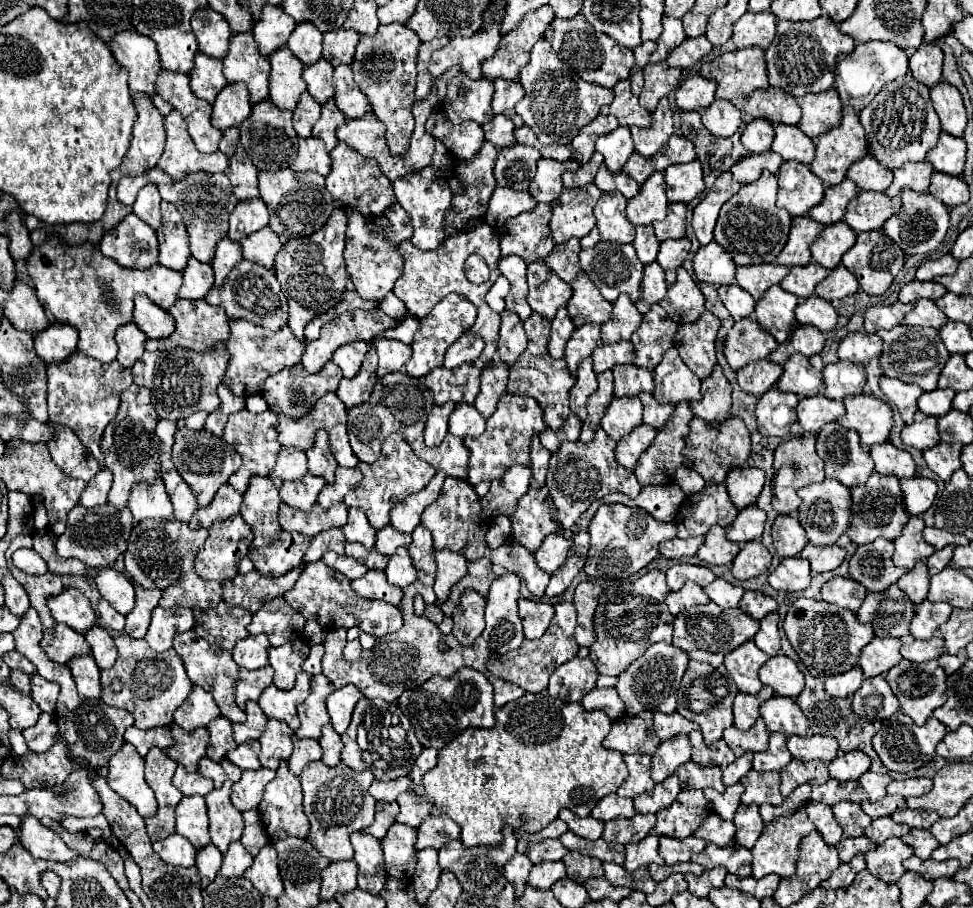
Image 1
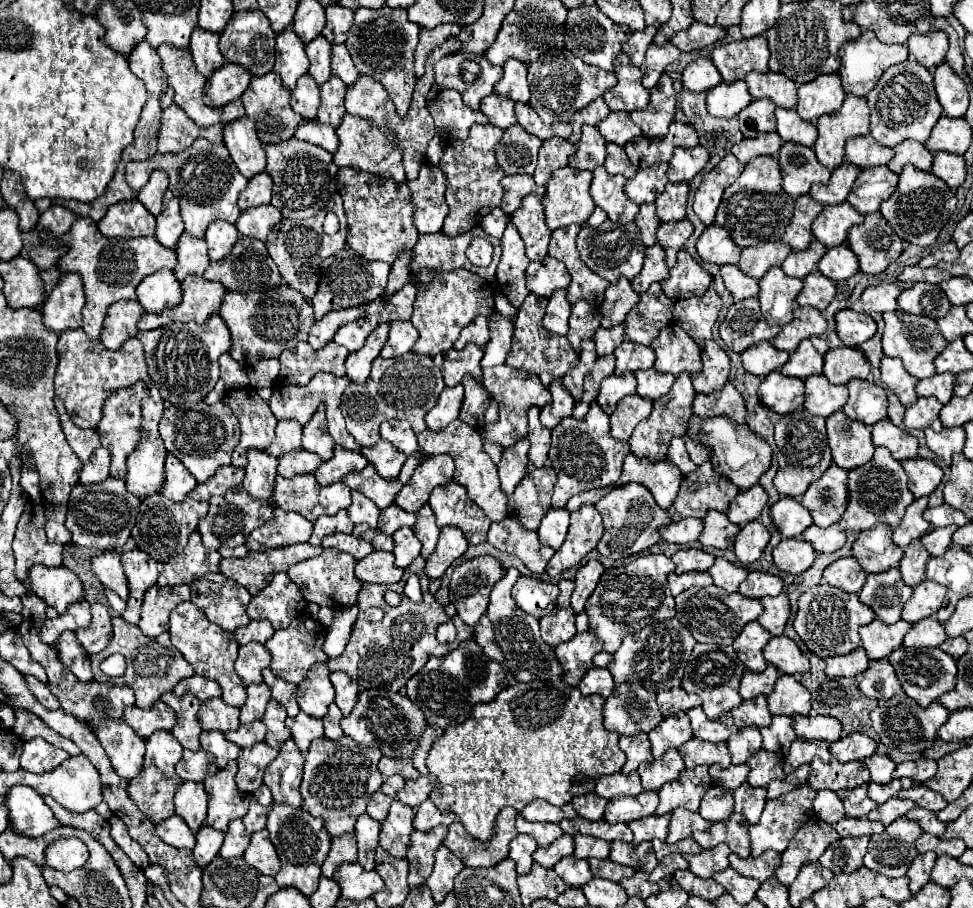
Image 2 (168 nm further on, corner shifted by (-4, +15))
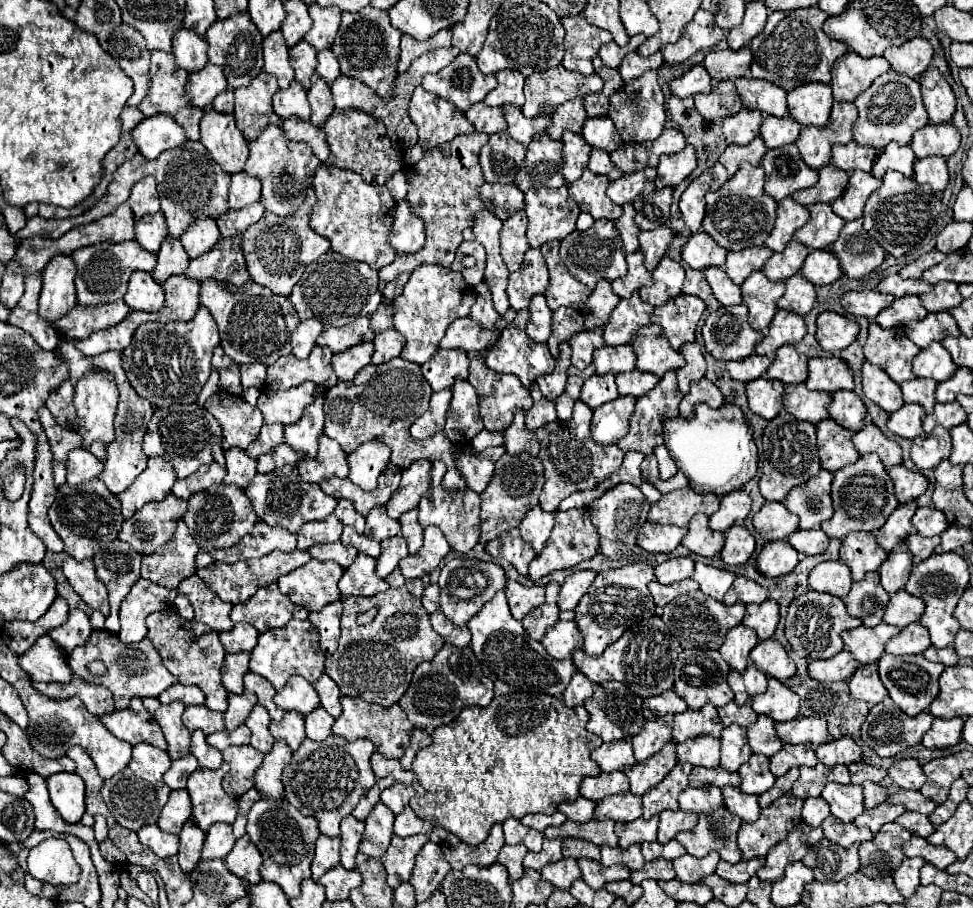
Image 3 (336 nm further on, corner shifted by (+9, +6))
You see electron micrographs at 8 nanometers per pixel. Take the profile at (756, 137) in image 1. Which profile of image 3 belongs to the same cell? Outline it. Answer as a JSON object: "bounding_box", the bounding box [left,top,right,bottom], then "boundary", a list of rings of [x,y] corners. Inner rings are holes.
{"bounding_box":[723,109,763,145],"boundary":[[[741,109],[737,115],[723,119],[723,133],[727,137],[727,143],[739,143],[739,145],[751,143],[759,135],[761,119],[763,117],[759,111],[749,109]]]}

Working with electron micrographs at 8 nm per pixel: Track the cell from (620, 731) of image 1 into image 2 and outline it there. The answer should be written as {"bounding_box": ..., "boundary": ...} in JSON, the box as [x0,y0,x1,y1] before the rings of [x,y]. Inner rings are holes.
{"bounding_box":[604,684,662,736],"boundary":[[[618,684],[604,704],[604,726],[624,736],[634,736],[638,732],[650,732],[662,720],[656,704],[656,694],[644,690],[640,684]]]}

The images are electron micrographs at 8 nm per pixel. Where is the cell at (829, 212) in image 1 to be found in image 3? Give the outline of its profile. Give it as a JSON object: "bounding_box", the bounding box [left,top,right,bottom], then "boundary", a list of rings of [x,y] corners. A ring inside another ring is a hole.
{"bounding_box":[793,165,849,207],"boundary":[[[825,165],[819,169],[819,181],[813,187],[795,193],[793,199],[805,207],[815,203],[833,203],[837,197],[843,195],[847,181],[849,175],[843,169],[837,169],[835,165]]]}

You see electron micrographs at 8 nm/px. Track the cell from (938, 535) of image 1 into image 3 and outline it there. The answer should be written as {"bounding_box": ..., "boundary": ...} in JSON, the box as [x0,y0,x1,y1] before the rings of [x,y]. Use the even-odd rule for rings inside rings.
{"bounding_box":[913,507,949,537],"boundary":[[[919,507],[917,513],[913,515],[913,525],[919,531],[919,535],[923,535],[923,537],[941,535],[943,529],[949,527],[945,515],[935,507]]]}

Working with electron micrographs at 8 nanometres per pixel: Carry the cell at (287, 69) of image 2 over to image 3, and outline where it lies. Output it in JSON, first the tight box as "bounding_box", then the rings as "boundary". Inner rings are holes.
{"bounding_box":[263,31,295,89],"boundary":[[[275,31],[263,39],[263,59],[265,59],[263,71],[275,75],[281,89],[287,89],[287,85],[295,79],[293,69],[289,65],[287,51],[289,51],[289,47],[285,45],[281,31]]]}

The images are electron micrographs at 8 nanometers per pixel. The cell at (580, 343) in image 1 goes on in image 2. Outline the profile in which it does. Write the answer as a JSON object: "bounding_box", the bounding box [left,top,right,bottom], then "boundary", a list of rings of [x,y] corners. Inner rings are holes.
{"bounding_box":[568,302,600,354],"boundary":[[[576,302],[572,306],[572,314],[570,314],[570,332],[568,332],[568,340],[574,346],[576,354],[580,352],[580,342],[586,338],[592,338],[594,332],[600,328],[600,308],[596,304],[588,304],[588,302]]]}

